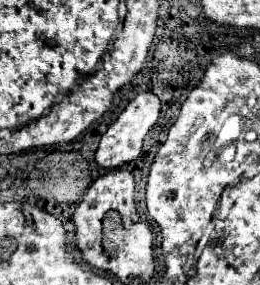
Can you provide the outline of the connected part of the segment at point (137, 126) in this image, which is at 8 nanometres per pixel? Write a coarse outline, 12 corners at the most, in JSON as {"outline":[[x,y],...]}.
{"outline":[[152,91],[138,93],[102,135],[96,163],[134,161],[160,115]]}

